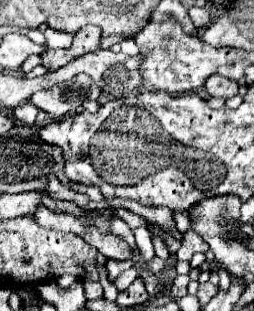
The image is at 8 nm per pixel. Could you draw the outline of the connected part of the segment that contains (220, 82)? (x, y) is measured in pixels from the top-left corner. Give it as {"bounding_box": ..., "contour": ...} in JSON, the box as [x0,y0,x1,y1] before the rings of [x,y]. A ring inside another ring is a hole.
{"bounding_box":[206,74,238,98],"contour":[[[214,74],[214,76],[208,78],[208,82],[206,82],[206,90],[208,90],[210,96],[230,98],[230,96],[236,96],[236,94],[238,94],[238,82],[232,82],[230,78],[224,78],[224,76]]]}

